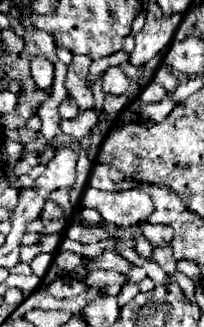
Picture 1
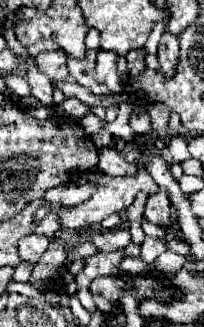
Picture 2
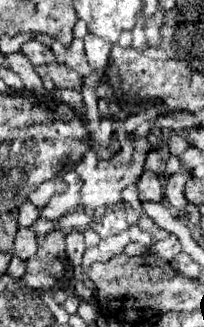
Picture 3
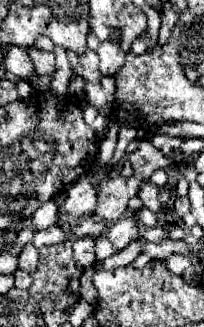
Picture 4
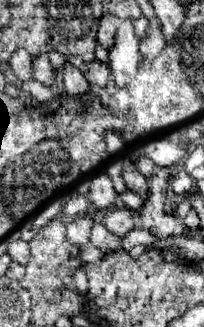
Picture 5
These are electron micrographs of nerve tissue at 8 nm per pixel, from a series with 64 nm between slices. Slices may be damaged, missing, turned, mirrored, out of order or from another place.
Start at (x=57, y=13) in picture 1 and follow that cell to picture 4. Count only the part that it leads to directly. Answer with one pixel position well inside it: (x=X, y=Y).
(x=113, y=9)

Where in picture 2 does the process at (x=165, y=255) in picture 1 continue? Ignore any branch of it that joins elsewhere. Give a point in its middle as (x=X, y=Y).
(x=22, y=274)

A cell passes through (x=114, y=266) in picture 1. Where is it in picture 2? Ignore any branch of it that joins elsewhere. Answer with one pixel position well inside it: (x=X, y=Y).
(x=104, y=264)

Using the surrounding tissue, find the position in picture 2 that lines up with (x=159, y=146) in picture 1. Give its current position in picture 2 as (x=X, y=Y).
(x=39, y=149)

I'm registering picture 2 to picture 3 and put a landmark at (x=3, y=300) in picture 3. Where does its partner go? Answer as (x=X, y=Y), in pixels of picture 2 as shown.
(x=6, y=309)

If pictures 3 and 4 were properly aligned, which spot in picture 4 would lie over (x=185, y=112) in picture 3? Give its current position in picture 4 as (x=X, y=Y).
(x=195, y=127)

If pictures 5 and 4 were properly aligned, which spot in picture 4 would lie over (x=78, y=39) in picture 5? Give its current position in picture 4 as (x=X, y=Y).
(x=71, y=31)

